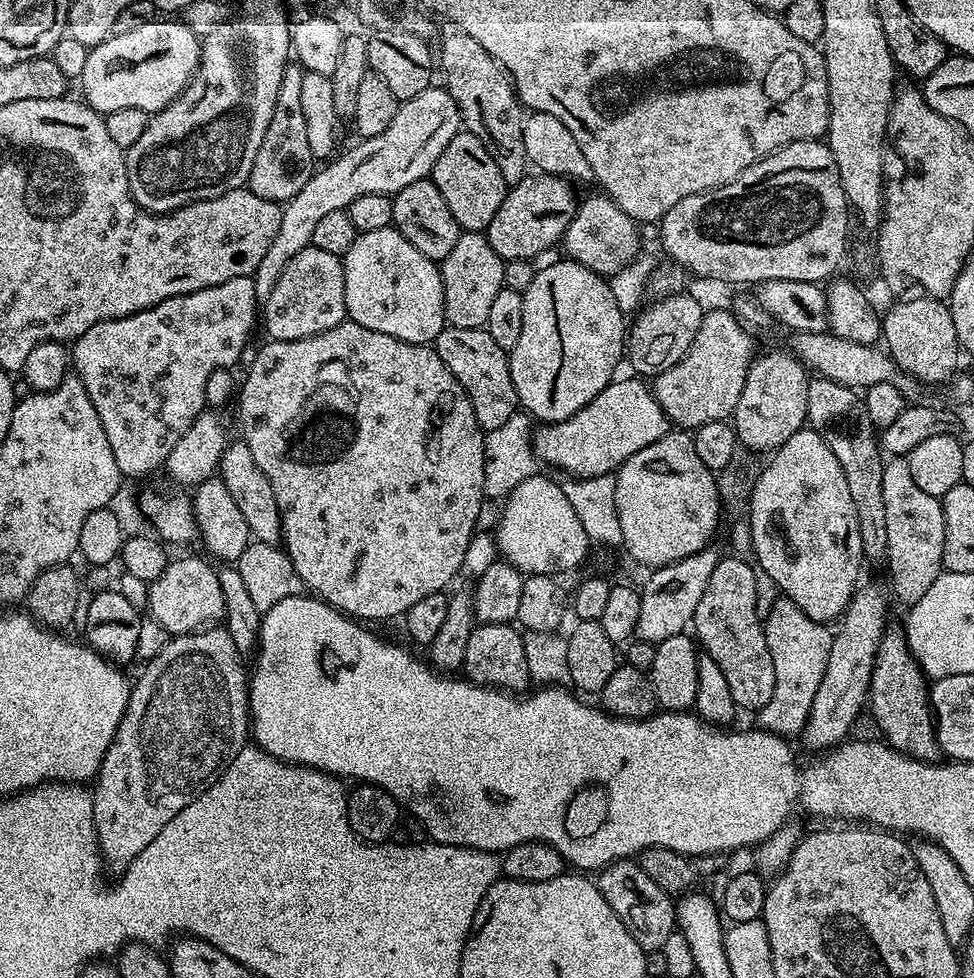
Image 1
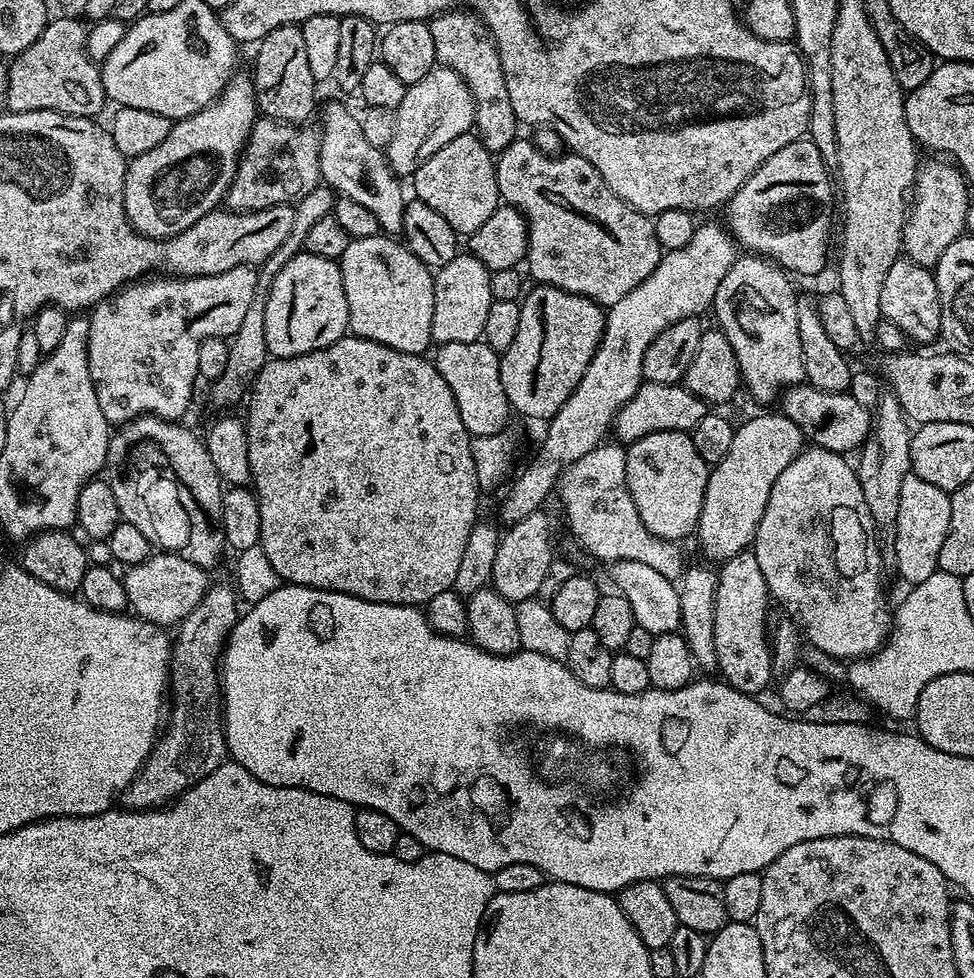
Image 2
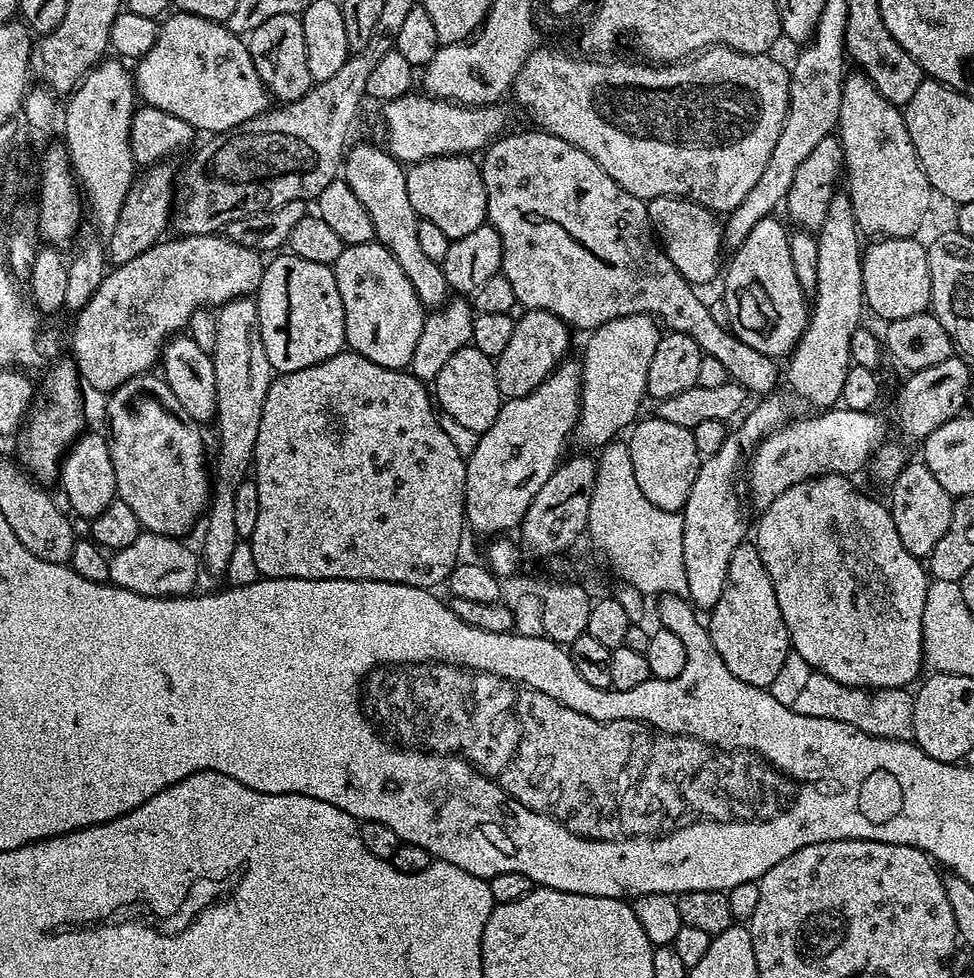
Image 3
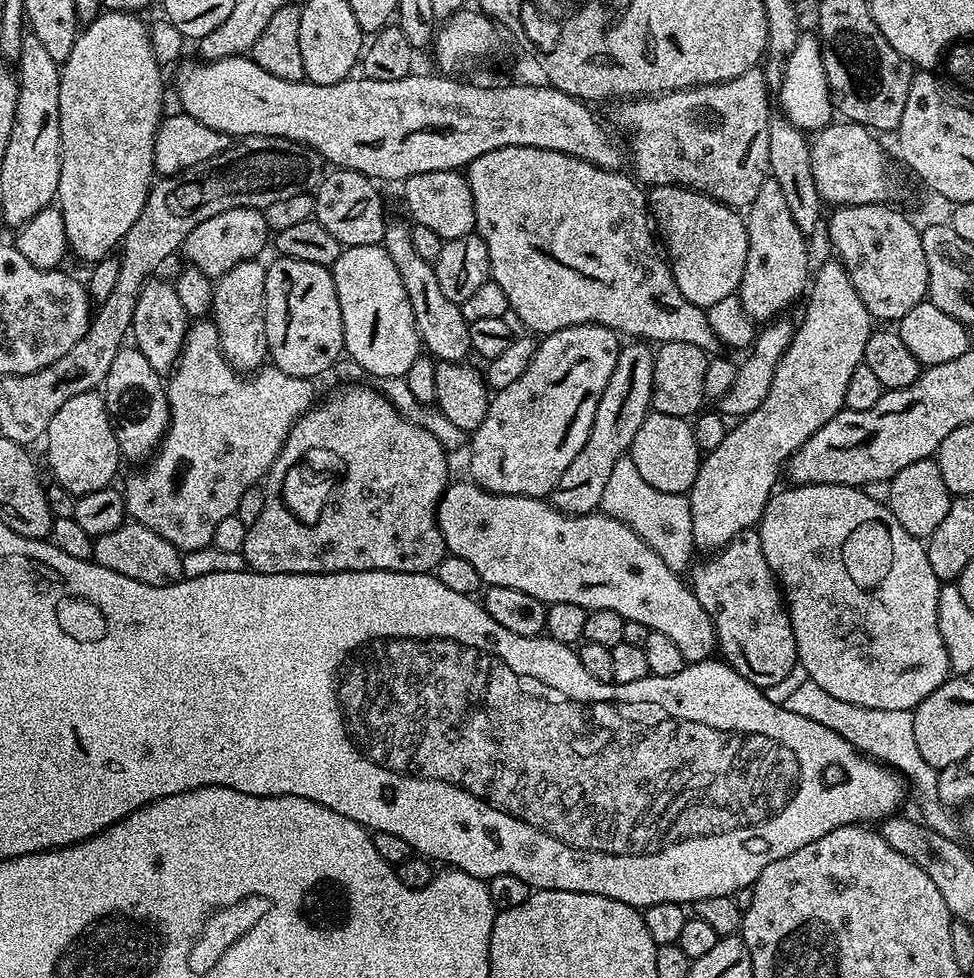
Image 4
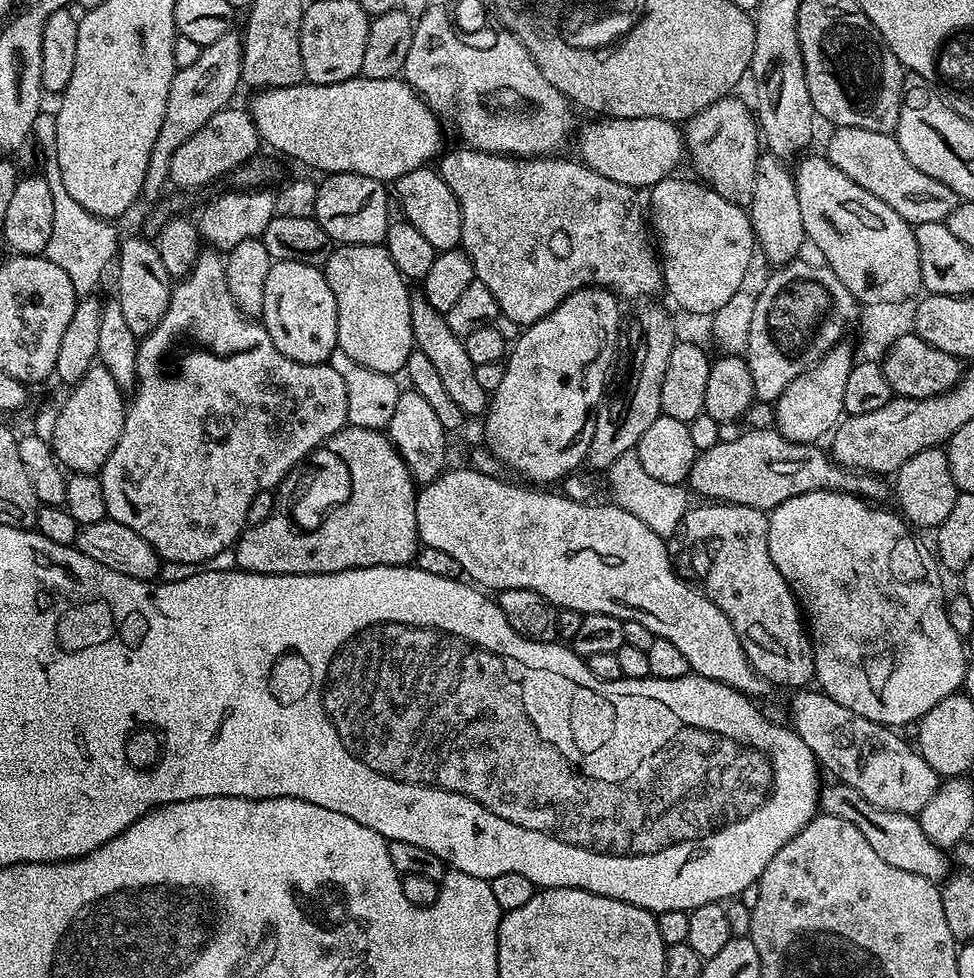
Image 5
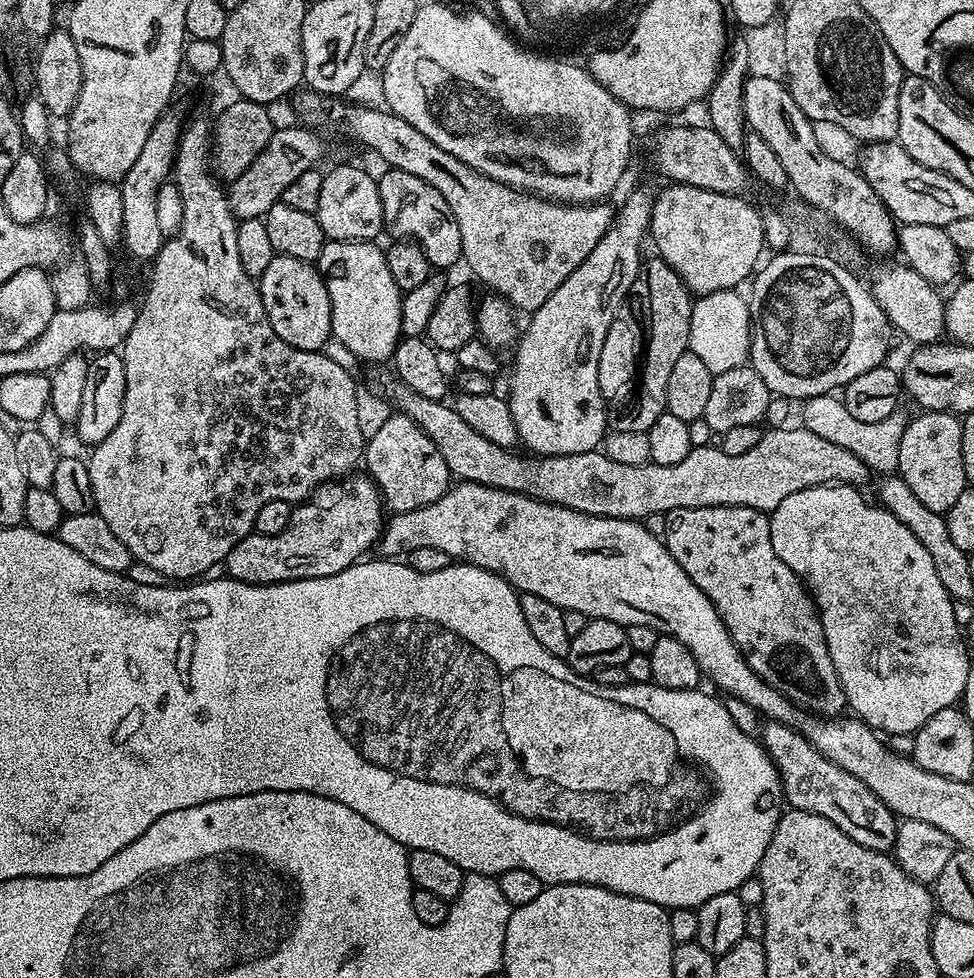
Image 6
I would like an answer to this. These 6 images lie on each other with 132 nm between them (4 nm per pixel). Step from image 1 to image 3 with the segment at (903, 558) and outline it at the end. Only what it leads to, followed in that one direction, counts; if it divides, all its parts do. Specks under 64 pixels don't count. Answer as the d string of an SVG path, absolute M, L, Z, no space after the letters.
M910 462L898 474L898 478L890 485L892 504L890 511L894 518L894 526L898 526L898 538L902 538L902 546L910 550L910 554L927 558L938 546L942 534L946 534L946 526L950 526L950 514L954 498L941 484L923 462Z

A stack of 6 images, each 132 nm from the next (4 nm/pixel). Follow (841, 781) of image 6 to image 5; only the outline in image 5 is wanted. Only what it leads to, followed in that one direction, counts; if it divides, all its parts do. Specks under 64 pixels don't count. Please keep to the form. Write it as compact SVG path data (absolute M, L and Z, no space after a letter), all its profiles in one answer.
M832 782L829 788L827 785L821 791L818 808L825 816L846 818L846 822L852 823L866 837L866 842L870 842L871 848L885 862L890 862L890 866L898 866L898 870L910 870L910 874L918 874L933 882L943 881L949 875L949 853L943 848L934 846L934 842L930 842L926 834L922 834L922 826L915 815L882 810L866 802L866 798L858 794L858 790L839 782Z

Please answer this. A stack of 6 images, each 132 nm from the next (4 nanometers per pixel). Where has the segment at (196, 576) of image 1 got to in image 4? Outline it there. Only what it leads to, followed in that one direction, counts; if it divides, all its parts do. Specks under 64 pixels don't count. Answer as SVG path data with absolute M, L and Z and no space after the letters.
M126 522L118 530L110 530L110 534L95 537L92 542L92 560L98 566L106 566L106 570L134 578L134 582L146 582L146 586L174 584L184 576L182 553L166 542L166 538L154 534L154 530L135 522Z

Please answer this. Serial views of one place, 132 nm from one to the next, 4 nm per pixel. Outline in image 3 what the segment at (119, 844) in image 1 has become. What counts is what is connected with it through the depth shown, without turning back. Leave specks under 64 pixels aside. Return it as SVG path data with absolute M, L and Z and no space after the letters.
M241 298L239 300L230 300L227 304L219 305L216 312L216 325L218 326L218 342L214 342L214 350L211 352L212 361L214 362L214 382L216 383L216 414L214 417L214 425L220 431L220 449L216 452L216 464L214 460L214 483L210 488L210 503L206 509L206 521L208 520L208 529L204 532L204 556L202 552L202 564L205 569L208 568L212 572L227 573L228 563L230 562L230 554L234 554L234 546L241 543L242 537L238 534L238 530L234 530L234 494L238 490L238 486L244 480L249 479L250 473L253 471L252 455L254 454L254 446L258 442L258 422L262 422L262 406L266 402L266 394L270 390L274 379L274 373L270 366L270 358L266 358L266 346L262 346L262 330L258 322L258 310L256 309L255 299Z

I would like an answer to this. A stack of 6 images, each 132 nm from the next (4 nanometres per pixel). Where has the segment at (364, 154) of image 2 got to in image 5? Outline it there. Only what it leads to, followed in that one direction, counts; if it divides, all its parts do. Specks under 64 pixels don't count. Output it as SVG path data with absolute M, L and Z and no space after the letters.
M416 294L410 302L410 322L415 347L426 354L426 358L430 358L430 363L438 369L438 378L442 378L450 398L454 398L454 403L464 411L465 417L483 417L488 410L490 393L482 390L478 377L474 374L477 365L470 362L470 354L466 354L463 339L454 334L454 330L450 330L447 315L434 310L434 306L430 306L422 294Z

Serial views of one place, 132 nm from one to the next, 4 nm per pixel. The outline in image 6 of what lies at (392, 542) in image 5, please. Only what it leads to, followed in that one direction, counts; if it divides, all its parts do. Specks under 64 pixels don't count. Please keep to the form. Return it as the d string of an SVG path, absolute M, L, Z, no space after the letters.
M353 475L339 486L321 485L312 497L322 504L320 512L306 505L302 512L293 507L290 526L286 526L282 534L253 534L242 538L242 542L238 542L224 559L227 575L247 584L281 584L287 580L326 578L352 564L361 563L371 553L368 551L379 545L380 533L386 523L386 509L383 496L367 475Z

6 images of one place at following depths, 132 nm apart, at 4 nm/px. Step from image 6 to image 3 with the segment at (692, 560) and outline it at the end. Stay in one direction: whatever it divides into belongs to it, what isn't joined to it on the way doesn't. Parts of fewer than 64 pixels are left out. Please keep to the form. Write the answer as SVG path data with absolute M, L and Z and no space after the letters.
M743 542L731 555L722 596L707 613L706 627L708 637L714 642L714 650L718 650L726 670L730 670L734 678L742 678L742 682L750 682L750 686L770 688L790 651L790 645L786 622L782 622L782 610L778 610L778 598L774 598L774 582L770 582L770 574L766 574L766 566L762 566L762 554L758 554L755 543Z

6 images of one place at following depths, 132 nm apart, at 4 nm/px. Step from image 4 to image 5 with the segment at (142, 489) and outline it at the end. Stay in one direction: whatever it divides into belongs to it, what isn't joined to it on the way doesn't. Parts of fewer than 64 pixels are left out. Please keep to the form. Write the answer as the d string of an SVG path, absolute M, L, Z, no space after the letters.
M201 251L187 276L173 287L166 314L162 314L158 326L154 326L154 330L139 341L136 385L124 414L122 434L110 458L106 458L98 473L102 482L102 494L106 498L107 519L122 522L122 526L130 526L134 534L142 534L142 538L146 538L146 542L154 546L161 561L204 566L210 558L214 558L214 554L222 554L222 550L232 548L248 524L248 511L250 502L254 502L254 494L279 489L283 480L289 479L316 449L323 448L330 437L338 434L348 424L346 382L342 382L338 370L334 370L331 363L303 364L294 362L294 358L286 358L286 354L282 354L282 350L274 346L263 323L245 316L244 311L234 302L230 286L226 286L224 262L225 257L219 251Z

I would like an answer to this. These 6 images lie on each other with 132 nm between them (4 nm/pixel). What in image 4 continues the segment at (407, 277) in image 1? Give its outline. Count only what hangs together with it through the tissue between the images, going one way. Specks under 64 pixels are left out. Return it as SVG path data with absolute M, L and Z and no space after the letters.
M379 244L344 248L330 271L342 310L346 356L380 380L406 375L422 355L422 345L410 298L406 298L406 286L402 286L402 274L398 274L390 254Z

